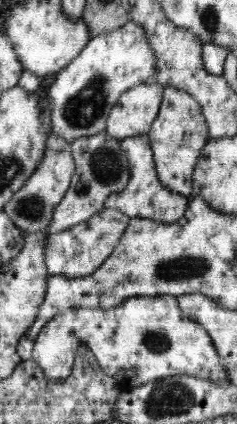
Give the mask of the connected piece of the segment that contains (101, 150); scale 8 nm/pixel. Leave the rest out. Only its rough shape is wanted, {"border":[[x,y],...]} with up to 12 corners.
{"border":[[107,131],[70,142],[71,184],[50,234],[89,220],[129,182],[120,140]]}

